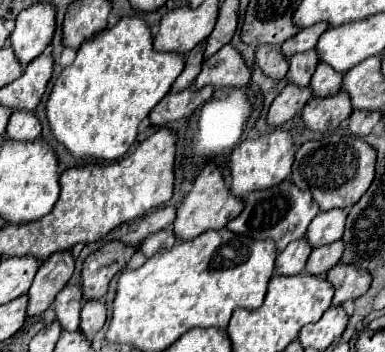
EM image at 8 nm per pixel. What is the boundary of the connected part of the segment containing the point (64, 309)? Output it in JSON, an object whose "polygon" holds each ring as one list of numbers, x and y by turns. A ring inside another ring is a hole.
{"polygon":[[66,285,56,301,54,309,58,315,58,321,64,331,76,331,80,327,80,309,82,309,84,297,82,297,82,285]]}

